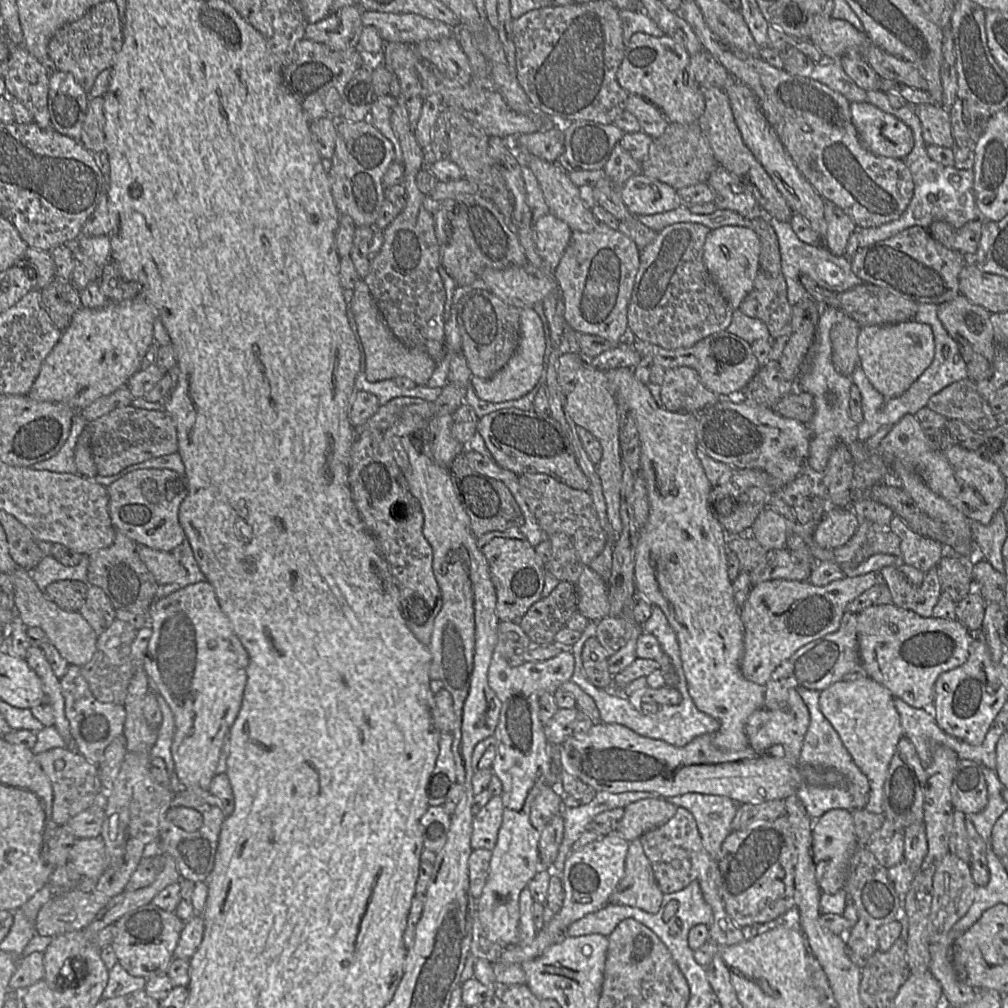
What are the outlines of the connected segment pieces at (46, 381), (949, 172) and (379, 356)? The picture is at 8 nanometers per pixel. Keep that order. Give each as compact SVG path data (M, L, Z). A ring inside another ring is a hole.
M142 295L122 303L107 302L99 309L80 307L43 361L28 396L36 401L65 404L79 412L98 398L113 393L126 385L129 379L141 369L141 363L149 347L154 343L153 327L156 319L155 308Z
M882 90L867 91L867 101L880 110L900 119L911 128L914 146L903 160L911 172L914 181L914 193L909 205L896 220L876 227L857 228L859 233L858 248L864 248L886 240L912 226L921 226L928 229L933 221L944 221L949 223L954 229L959 229L969 221L980 219L973 190L973 169L957 169L954 166L944 166L929 157L926 150L927 144L922 136L922 126L914 111L915 105L907 103L901 108L894 108L888 100L887 93ZM955 175L960 177L958 183L953 182L952 176Z
M361 278L354 288L352 311L358 330L356 339L360 351L360 361L363 349L365 374L369 382L405 377L413 381L417 386L427 384L427 381L434 373L437 363L426 351L409 348L395 337L374 301L367 284Z

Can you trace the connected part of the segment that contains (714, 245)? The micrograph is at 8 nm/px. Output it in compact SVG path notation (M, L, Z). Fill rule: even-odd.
M728 225L708 234L703 252L703 262L722 296L734 309L751 291L760 268L761 242L757 233L748 227Z

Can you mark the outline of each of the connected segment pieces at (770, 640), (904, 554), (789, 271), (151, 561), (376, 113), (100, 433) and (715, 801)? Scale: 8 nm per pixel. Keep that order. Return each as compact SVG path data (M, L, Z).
M870 572L844 577L825 586L783 579L752 586L740 608L744 625L744 652L740 663L742 675L753 683L765 686L773 671L799 648L835 632L840 626L846 606L880 582L883 581L879 573Z
M896 514L887 529L900 539L902 563L924 573L936 567L946 553L946 548L942 544L916 533Z
M772 217L770 223L778 238L781 254L781 274L786 280L787 299L792 307L801 299L809 296L799 281L801 274L809 275L819 287L833 292L844 292L863 283L852 271L851 258L846 255L836 256L832 254L824 244L810 245L802 242L788 222L781 222Z
M136 545L141 561L151 572L158 585L167 585L186 576L185 568L171 552L158 551L144 545Z
M391 94L375 97L368 119L387 139L391 141L395 151L394 160L402 164L403 156L400 141L390 121L391 112L396 103L397 98Z
M128 405L88 423L87 427L90 429L90 448L99 476L116 475L131 465L178 451L176 425L164 410L145 410Z
M701 793L665 799L678 808L687 809L694 816L703 847L717 861L724 840L732 832L731 823L738 804L725 796Z

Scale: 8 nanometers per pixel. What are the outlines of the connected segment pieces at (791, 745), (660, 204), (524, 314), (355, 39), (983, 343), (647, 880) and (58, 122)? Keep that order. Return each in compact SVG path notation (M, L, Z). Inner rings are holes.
M789 689L777 708L768 713L766 723L749 737L750 747L757 753L764 753L773 745L781 745L786 759L794 765L799 764L810 714L797 689Z
M643 173L630 177L620 189L620 195L634 216L663 213L681 205L676 189Z
M533 307L520 311L519 343L510 360L490 378L473 376L470 384L476 395L485 401L499 403L523 397L531 391L545 368L546 336L542 320Z
M359 5L345 6L330 12L324 19L307 25L306 39L326 44L338 50L358 49L364 25Z
M964 295L938 305L938 317L948 334L959 345L970 345L992 363L995 356L991 313L971 303Z
M640 838L629 842L624 875L609 897L608 903L632 906L649 913L656 913L663 895Z
M57 71L50 75L48 111L57 132L80 141L88 102L87 93L71 73Z

